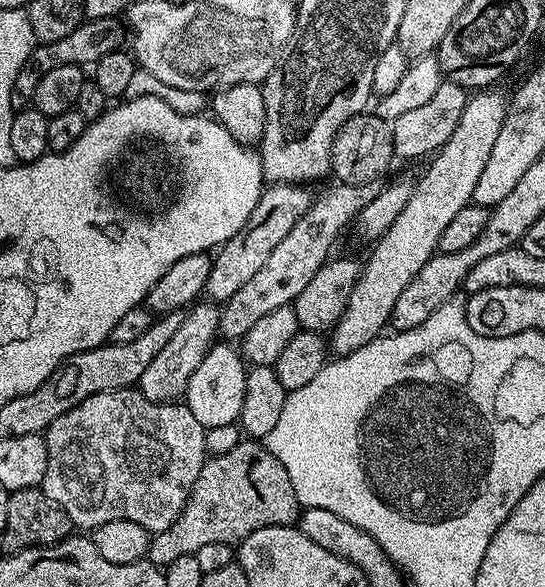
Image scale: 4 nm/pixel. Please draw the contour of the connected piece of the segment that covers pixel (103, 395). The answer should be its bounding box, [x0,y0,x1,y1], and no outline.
[40,388,208,532]

